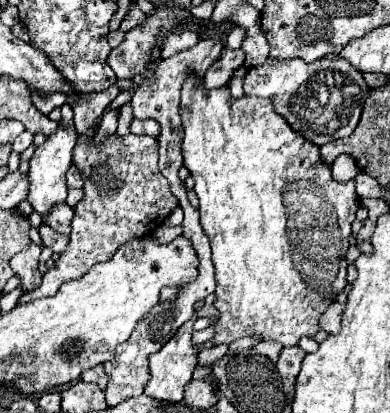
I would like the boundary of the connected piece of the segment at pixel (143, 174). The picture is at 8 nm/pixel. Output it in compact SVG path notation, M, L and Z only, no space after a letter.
M114 84L108 90L92 92L92 94L78 94L72 100L64 94L52 94L52 96L36 96L32 94L32 104L42 112L50 114L56 106L68 104L74 110L74 122L78 128L78 134L84 134L84 140L80 140L74 148L74 164L84 176L84 196L74 206L74 218L72 218L72 232L70 232L70 244L56 260L54 268L50 268L44 276L40 286L32 288L32 292L24 292L18 298L18 304L32 302L36 298L54 296L58 288L68 280L82 278L94 264L112 260L116 250L126 244L132 238L148 236L152 234L166 218L168 214L178 206L178 198L170 192L168 180L158 170L158 142L148 136L110 136L102 144L92 144L98 124L102 120L102 112L106 110L106 104L110 104L120 94L120 88Z

